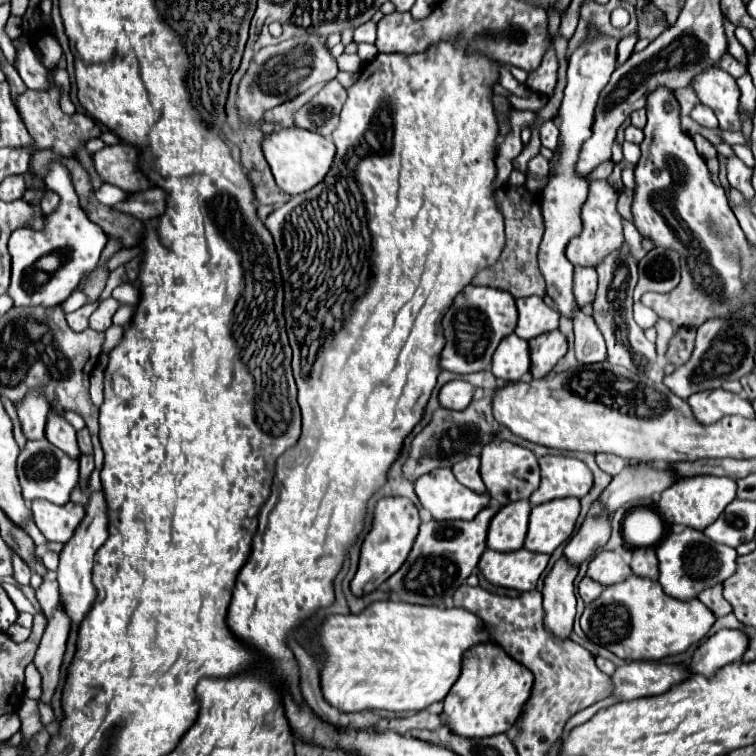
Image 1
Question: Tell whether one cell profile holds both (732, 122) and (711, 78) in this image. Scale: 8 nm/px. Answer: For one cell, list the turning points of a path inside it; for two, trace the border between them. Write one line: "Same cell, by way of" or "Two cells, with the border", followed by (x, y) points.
Same cell, by way of (721, 99)

